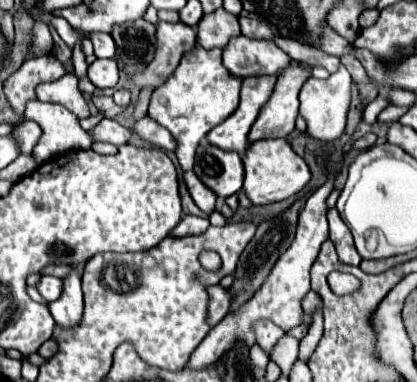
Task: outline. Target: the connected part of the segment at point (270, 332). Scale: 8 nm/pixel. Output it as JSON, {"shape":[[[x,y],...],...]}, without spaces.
{"shape":[[[259,322],[259,326],[255,326],[257,330],[257,344],[267,352],[267,356],[271,356],[275,344],[283,338],[283,330],[279,330],[273,322]]]}

